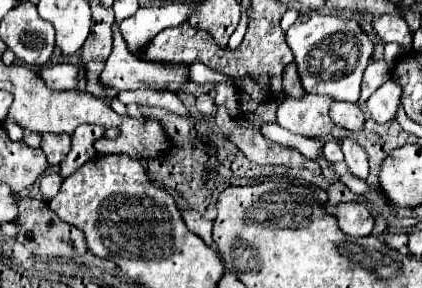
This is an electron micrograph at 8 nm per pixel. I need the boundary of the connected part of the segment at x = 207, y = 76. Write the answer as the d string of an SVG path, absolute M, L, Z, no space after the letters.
M193 62L189 66L189 81L195 83L216 83L216 82L227 82L232 86L235 86L232 78L222 75L219 72L213 71L203 63Z

